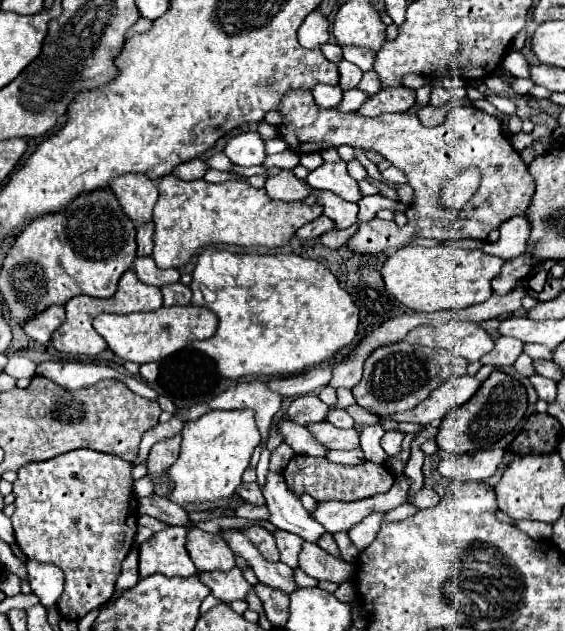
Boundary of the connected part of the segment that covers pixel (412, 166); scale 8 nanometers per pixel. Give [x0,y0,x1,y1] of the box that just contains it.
[277,90,535,254]

